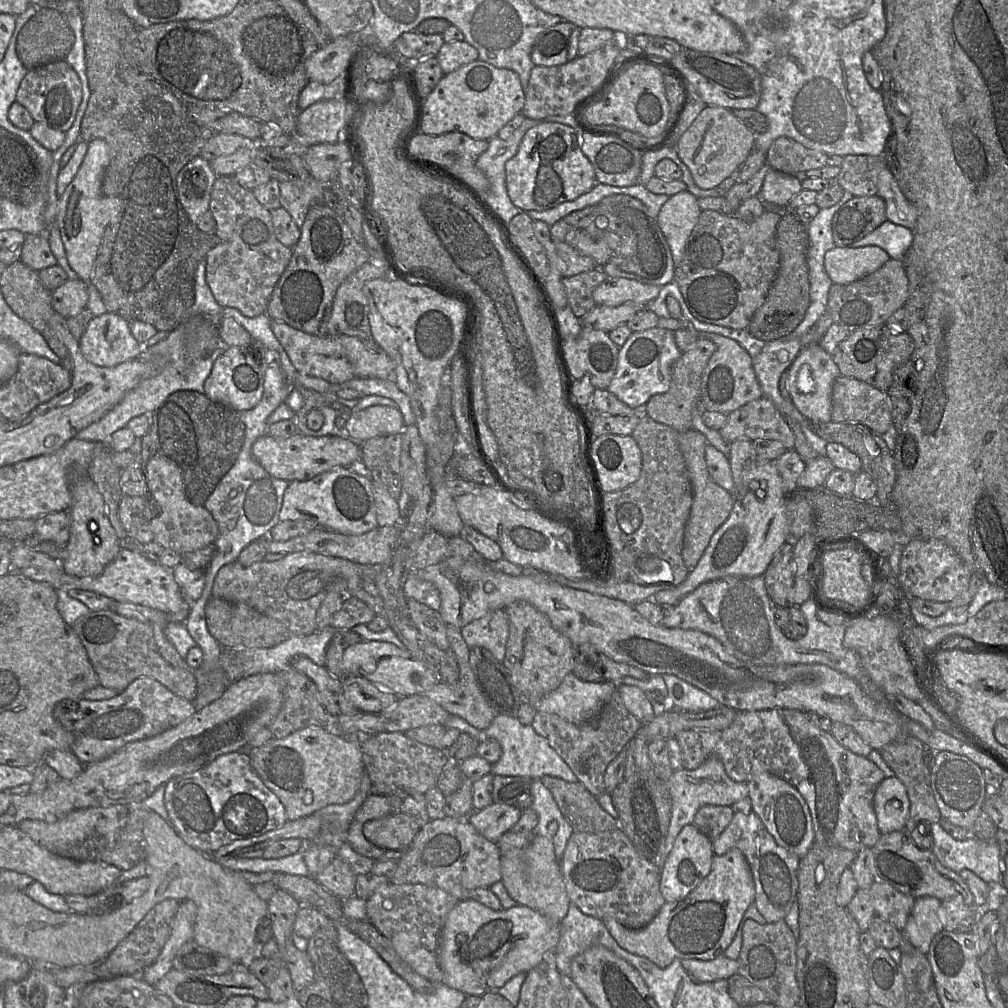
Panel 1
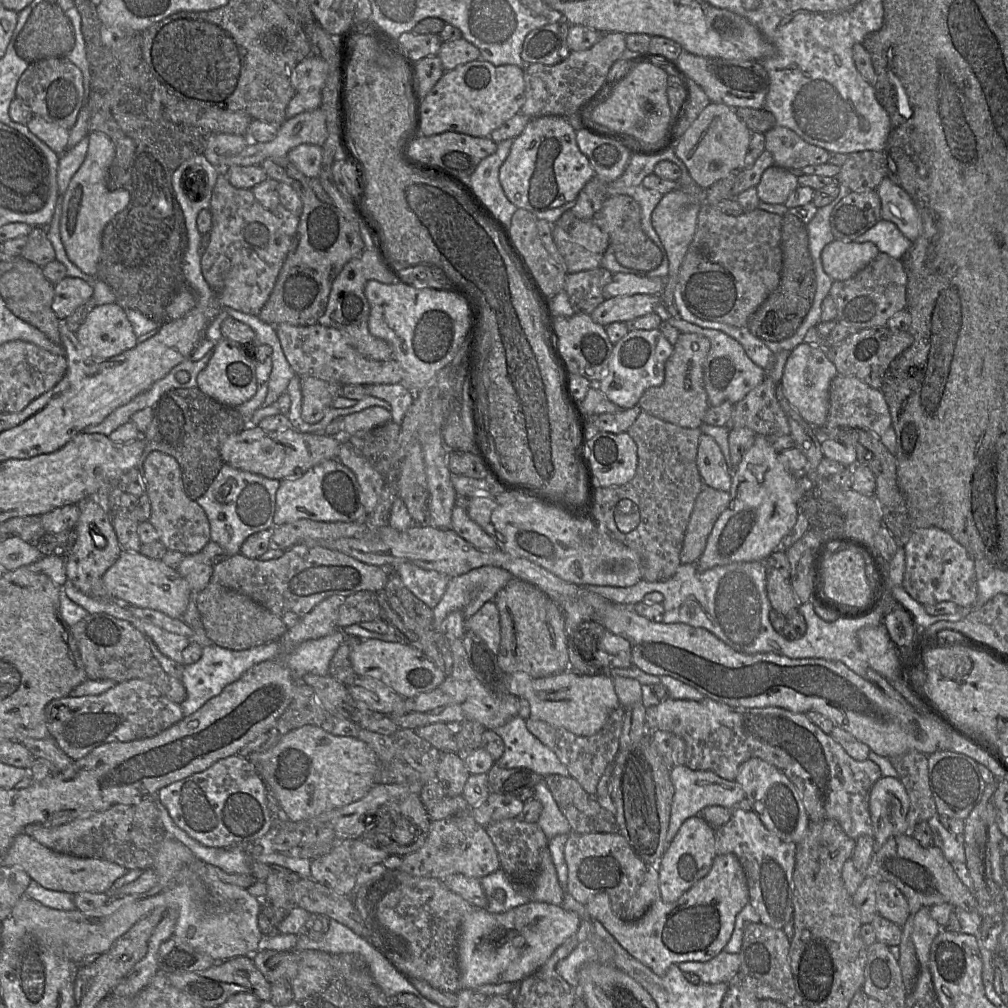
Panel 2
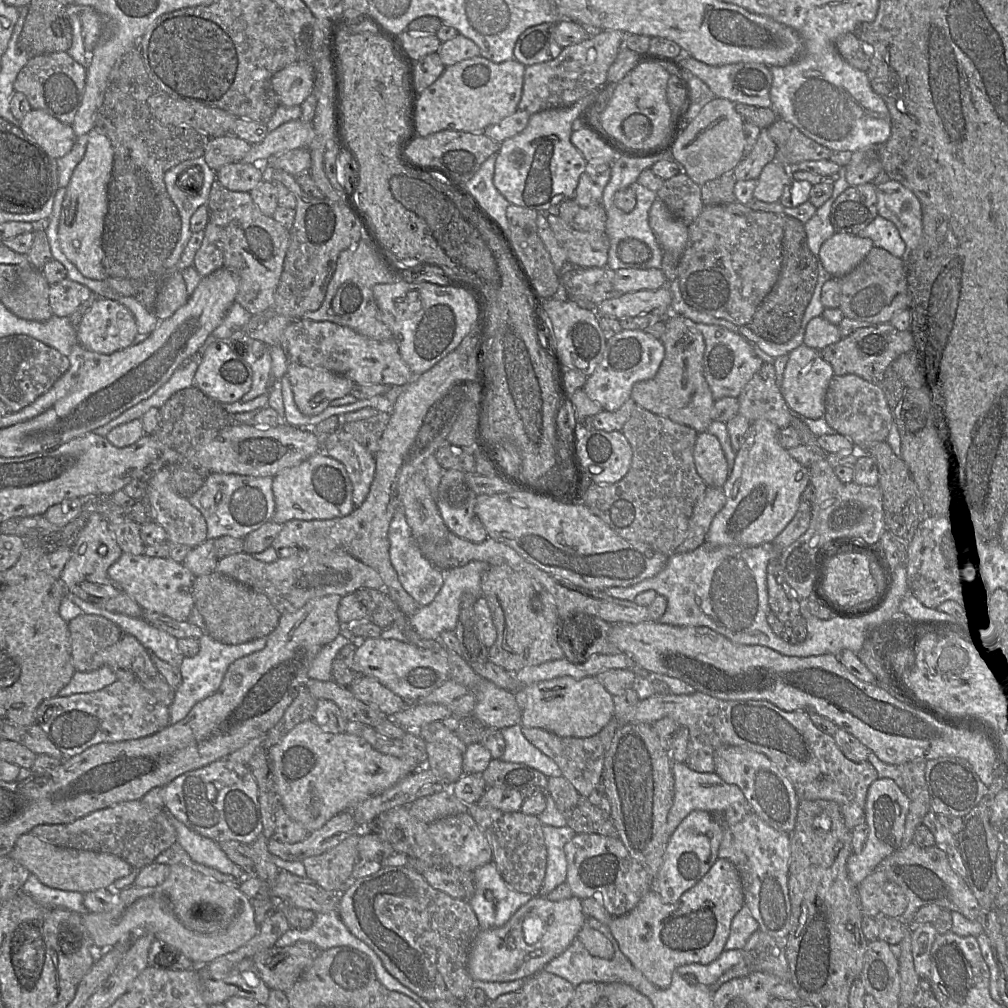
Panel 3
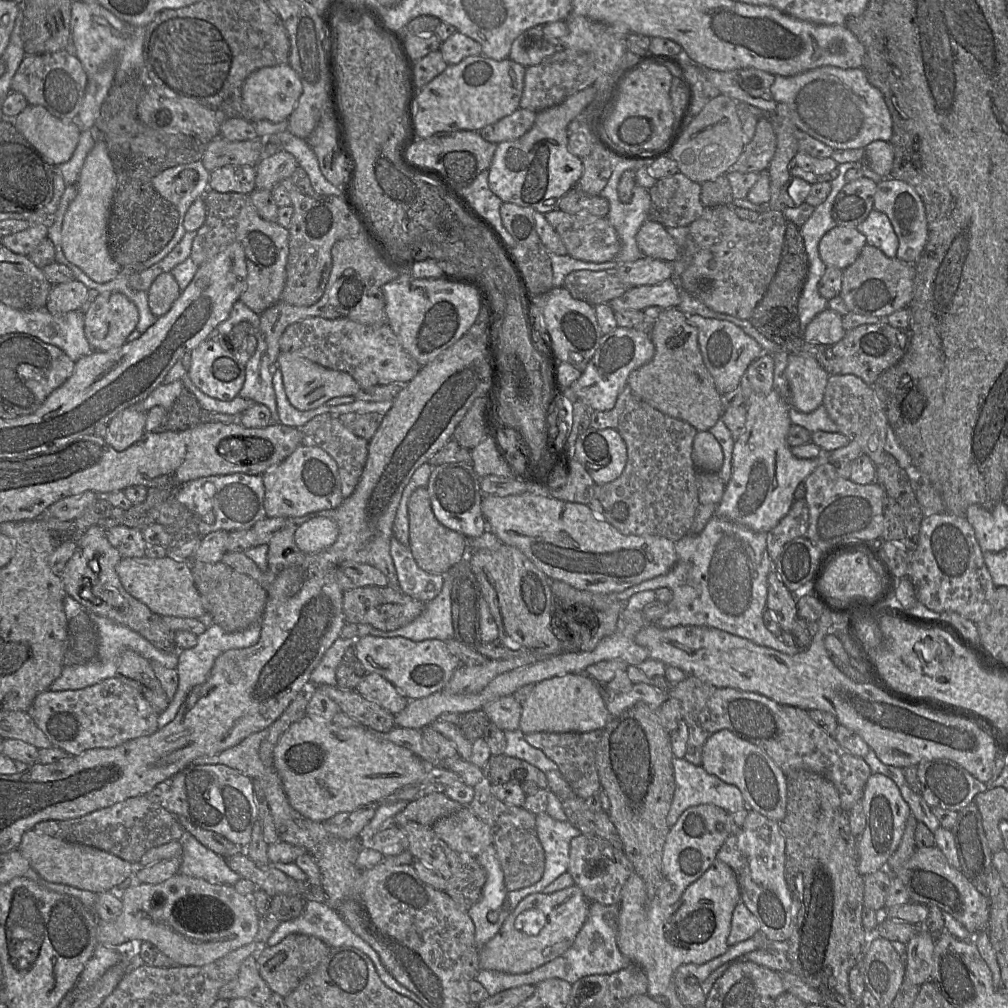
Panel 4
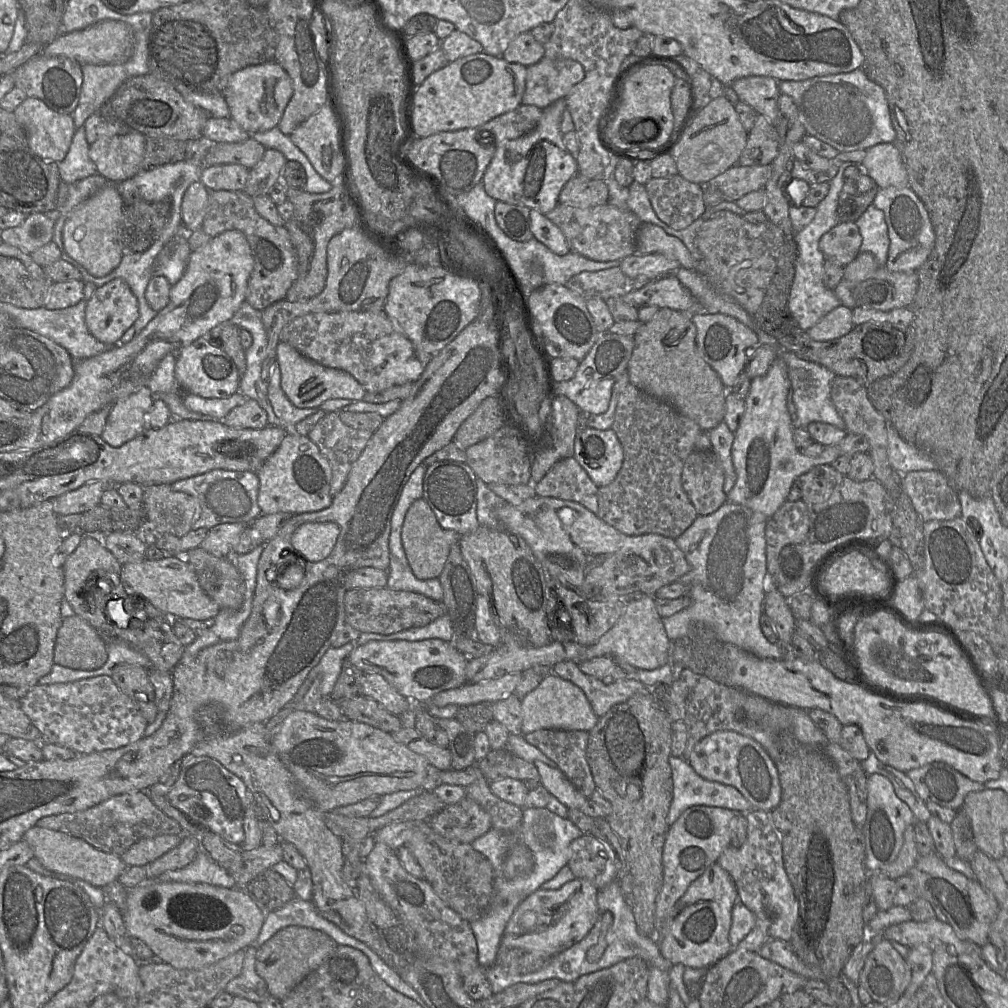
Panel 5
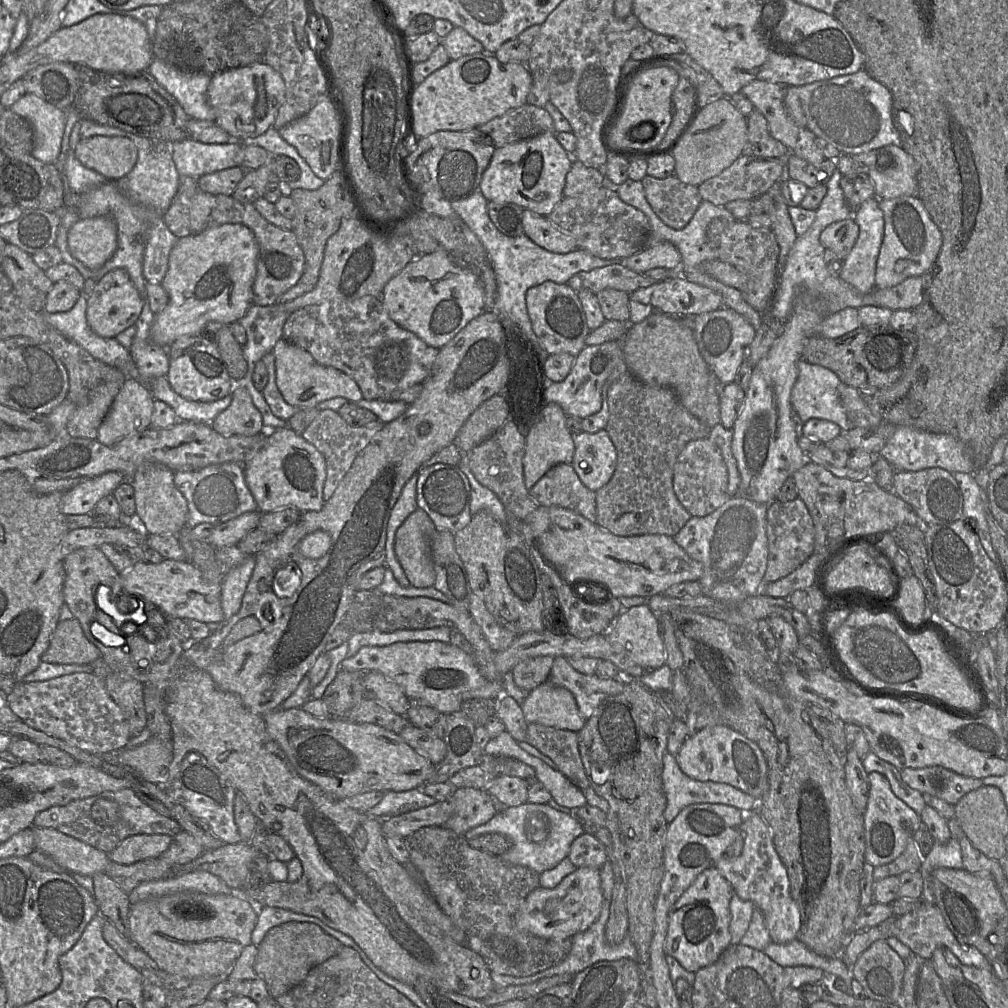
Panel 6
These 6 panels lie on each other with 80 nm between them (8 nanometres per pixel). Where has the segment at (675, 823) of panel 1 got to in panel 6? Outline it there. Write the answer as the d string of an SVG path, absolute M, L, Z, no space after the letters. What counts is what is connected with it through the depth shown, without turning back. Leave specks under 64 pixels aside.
M667 752L663 757L663 789L667 798L667 806L664 817L667 823L671 823L685 807L697 803L725 804L740 809L744 814L755 810L758 800L753 796L727 784L712 781L698 781L687 776L679 767L675 755Z

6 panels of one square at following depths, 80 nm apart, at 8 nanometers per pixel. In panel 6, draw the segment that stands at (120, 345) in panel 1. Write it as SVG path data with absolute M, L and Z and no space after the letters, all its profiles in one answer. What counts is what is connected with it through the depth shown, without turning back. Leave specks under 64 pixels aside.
M114 269L96 282L93 292L87 296L86 319L94 333L104 338L116 336L134 325L143 307L143 297L124 269Z

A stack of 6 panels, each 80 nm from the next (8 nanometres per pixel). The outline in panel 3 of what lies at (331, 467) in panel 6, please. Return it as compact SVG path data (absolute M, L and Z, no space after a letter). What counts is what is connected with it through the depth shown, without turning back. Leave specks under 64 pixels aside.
M342 427L322 437L322 451L344 465L353 486L353 502L360 506L375 475L374 455Z

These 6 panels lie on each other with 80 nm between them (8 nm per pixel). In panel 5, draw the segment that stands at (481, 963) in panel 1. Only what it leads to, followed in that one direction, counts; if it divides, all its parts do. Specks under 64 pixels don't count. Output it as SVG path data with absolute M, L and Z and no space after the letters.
M574 878L559 889L539 889L527 896L507 922L501 945L553 958L583 939L598 916L598 889L586 879Z

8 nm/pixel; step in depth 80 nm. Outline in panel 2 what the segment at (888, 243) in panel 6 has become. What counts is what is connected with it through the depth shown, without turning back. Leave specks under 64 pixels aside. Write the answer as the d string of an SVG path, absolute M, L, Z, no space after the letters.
M887 176L881 181L876 191L881 201L882 219L893 222L908 240L915 241L921 233L921 218L909 194Z

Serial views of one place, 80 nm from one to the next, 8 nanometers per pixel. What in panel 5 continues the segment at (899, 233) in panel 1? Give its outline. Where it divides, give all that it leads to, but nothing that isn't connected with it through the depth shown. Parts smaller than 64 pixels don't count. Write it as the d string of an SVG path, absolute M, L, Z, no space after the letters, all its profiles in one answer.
M871 204L855 222L862 236L860 252L872 253L880 266L885 266L890 240L884 212Z

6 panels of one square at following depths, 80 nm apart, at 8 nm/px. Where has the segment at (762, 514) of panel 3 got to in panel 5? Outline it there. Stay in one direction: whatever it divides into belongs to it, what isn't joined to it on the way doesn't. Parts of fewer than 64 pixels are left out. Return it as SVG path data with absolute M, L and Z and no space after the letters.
M778 356L767 373L751 380L745 398L745 413L735 432L732 459L737 480L727 494L727 501L771 517L787 501L795 479L813 467L831 464L842 455L840 445L825 446L817 457L804 455L794 442L794 426L787 406L790 378L785 360Z

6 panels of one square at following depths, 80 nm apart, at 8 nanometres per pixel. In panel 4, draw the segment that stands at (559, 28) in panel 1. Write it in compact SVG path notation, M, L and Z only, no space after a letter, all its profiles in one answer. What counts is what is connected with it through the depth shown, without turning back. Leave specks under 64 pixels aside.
M538 25L527 29L513 41L508 58L527 68L539 64L557 50L544 37L543 25Z

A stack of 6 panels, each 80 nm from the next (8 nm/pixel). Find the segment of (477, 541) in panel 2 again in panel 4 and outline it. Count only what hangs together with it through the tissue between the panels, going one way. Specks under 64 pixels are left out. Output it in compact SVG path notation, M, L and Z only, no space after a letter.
M448 463L433 467L426 485L436 519L444 527L462 534L467 539L481 536L488 528L481 511L483 494L479 479L472 465Z

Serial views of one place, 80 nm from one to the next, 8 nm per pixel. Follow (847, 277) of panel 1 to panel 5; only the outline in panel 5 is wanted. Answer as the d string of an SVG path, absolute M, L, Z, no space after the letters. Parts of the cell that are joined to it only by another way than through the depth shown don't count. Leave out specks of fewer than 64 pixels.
M840 222L826 232L819 241L825 259L831 258L848 265L860 253L862 236L855 222Z

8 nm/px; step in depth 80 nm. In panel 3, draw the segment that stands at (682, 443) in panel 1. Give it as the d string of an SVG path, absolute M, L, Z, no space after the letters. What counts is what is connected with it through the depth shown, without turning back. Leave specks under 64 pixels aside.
M707 487L694 505L687 536L676 552L690 552L703 545L715 515L725 503L726 496L722 488Z

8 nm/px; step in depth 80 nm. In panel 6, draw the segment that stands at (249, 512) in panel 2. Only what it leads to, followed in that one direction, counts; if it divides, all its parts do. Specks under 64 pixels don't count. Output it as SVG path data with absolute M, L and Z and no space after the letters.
M226 462L209 465L194 471L176 471L173 482L187 501L186 526L189 528L194 528L201 523L218 525L246 512L258 510L253 495L246 484L241 464Z

